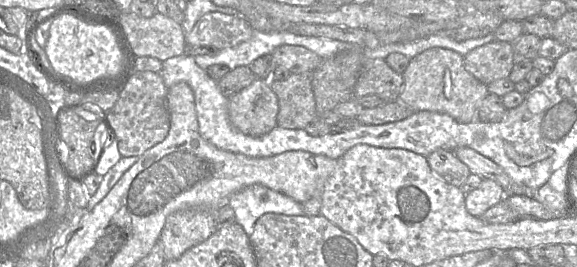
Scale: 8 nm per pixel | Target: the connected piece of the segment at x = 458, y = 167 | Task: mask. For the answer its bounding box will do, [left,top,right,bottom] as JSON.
[427,149,471,187]

